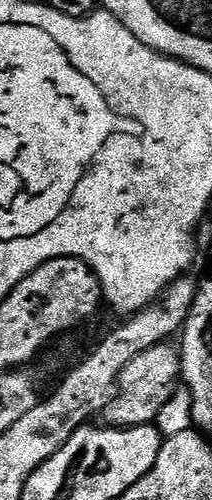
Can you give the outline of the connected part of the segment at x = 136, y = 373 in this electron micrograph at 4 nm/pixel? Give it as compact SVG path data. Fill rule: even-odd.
M160 345L133 357L119 374L117 394L106 404L106 422L113 427L146 427L158 420L161 409L171 400L181 375L181 355L171 345Z

